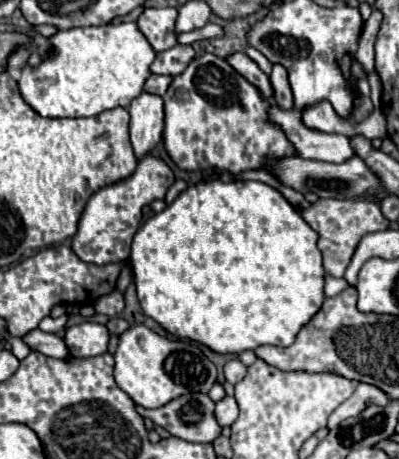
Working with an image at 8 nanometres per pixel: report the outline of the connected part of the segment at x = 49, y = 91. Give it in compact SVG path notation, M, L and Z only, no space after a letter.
M137 23L67 29L37 43L27 65L21 69L19 91L41 117L93 117L107 109L129 107L129 103L143 93L143 85L151 75L149 65L153 59L155 51L143 33L139 33Z

